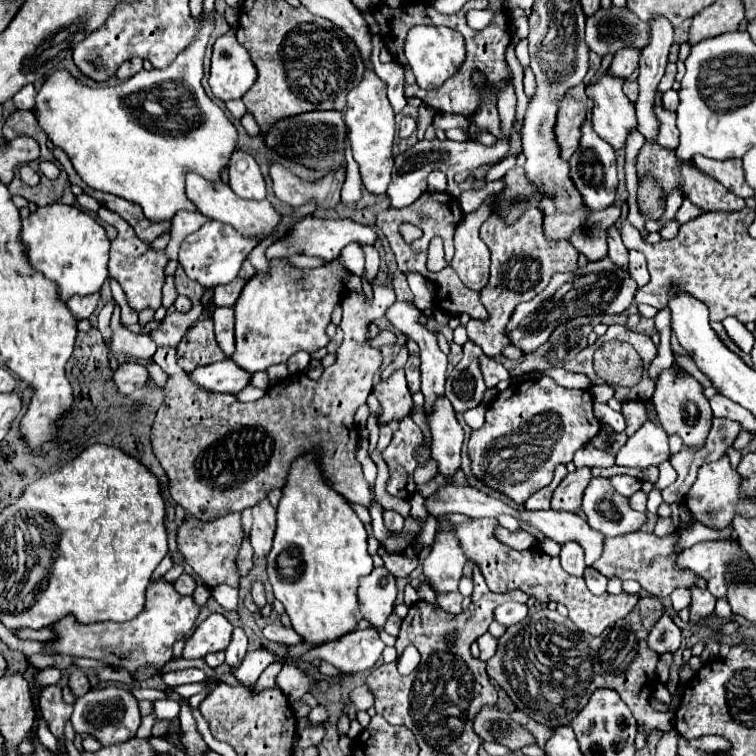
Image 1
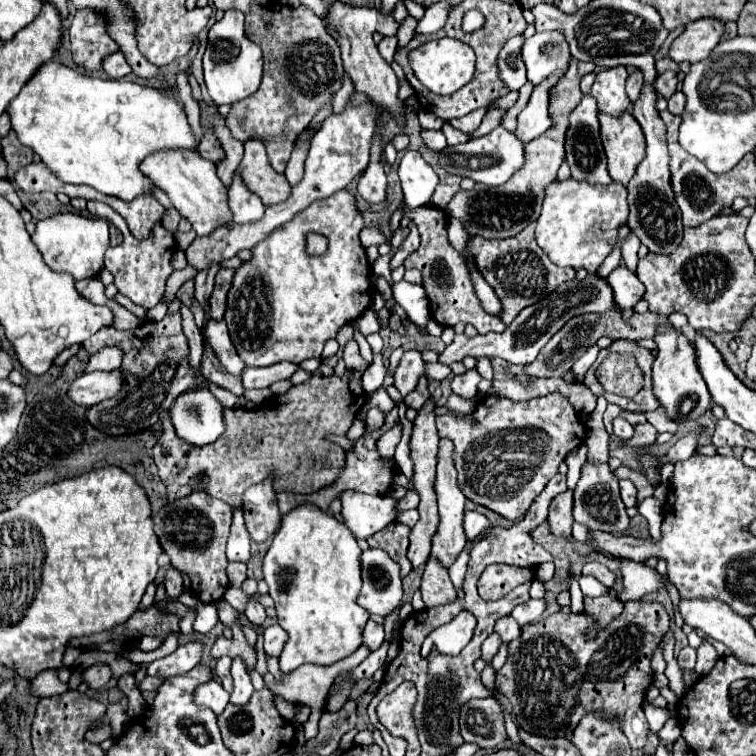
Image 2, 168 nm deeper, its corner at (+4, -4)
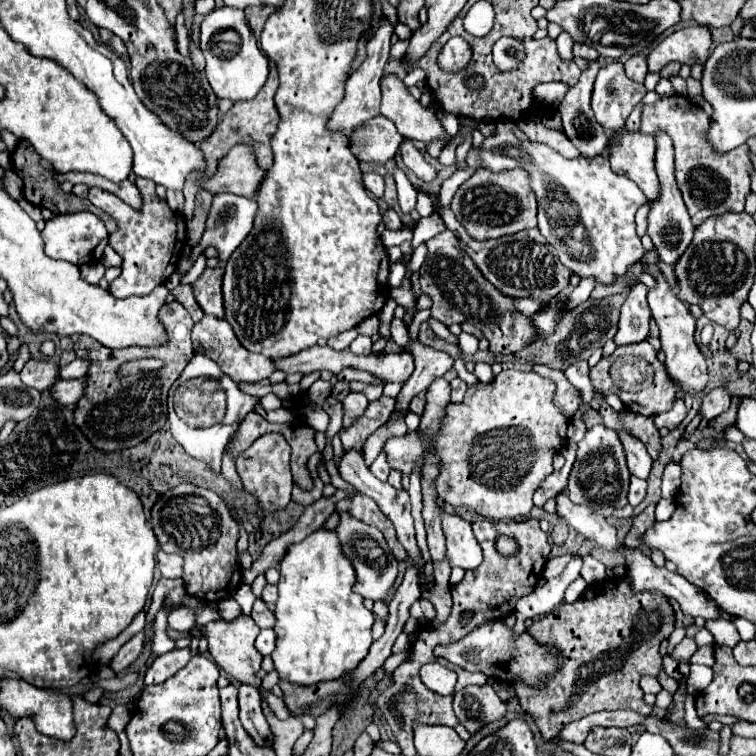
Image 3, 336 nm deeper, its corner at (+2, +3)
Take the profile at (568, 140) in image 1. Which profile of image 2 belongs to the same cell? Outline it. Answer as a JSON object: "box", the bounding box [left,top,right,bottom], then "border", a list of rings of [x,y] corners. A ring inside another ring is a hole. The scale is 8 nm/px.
{"box":[445,57,595,239],"border":[[[575,57],[571,59],[573,61],[569,63],[569,71],[565,73],[565,77],[551,89],[553,97],[549,101],[549,117],[553,125],[543,135],[539,135],[537,139],[525,145],[525,153],[527,153],[525,167],[513,173],[513,177],[503,185],[487,187],[483,183],[475,183],[471,191],[457,191],[451,197],[449,205],[445,207],[447,215],[459,219],[469,235],[485,237],[485,239],[507,239],[521,233],[529,223],[533,223],[541,215],[545,187],[555,179],[557,169],[561,161],[565,159],[563,141],[565,141],[565,131],[569,125],[569,111],[573,111],[573,107],[581,101],[581,95],[583,95],[579,91],[579,81],[583,75],[595,69],[593,63],[583,63]]]}

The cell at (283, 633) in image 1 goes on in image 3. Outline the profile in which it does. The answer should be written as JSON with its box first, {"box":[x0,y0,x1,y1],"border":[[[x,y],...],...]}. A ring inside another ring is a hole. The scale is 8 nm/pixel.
{"box":[255,628,275,656],"border":[[[273,628],[261,630],[261,634],[259,634],[257,640],[255,640],[255,646],[257,646],[257,650],[259,650],[263,656],[271,654],[271,652],[275,650],[275,632],[273,632]]]}

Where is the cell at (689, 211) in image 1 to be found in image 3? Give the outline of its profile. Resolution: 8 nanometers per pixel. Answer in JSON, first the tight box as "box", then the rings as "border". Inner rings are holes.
{"box":[641,96,753,226],"border":[[[669,96],[669,98],[663,98],[655,104],[649,104],[649,106],[643,106],[643,112],[641,112],[641,130],[647,132],[647,134],[655,134],[657,130],[663,130],[671,136],[673,140],[673,146],[675,146],[675,178],[677,178],[677,186],[683,194],[683,200],[685,200],[685,206],[689,210],[689,216],[691,216],[691,222],[695,226],[699,226],[705,218],[709,216],[715,216],[715,214],[725,214],[725,212],[743,212],[743,206],[745,206],[745,196],[749,194],[749,184],[751,184],[751,176],[749,172],[753,170],[753,162],[749,158],[751,150],[747,144],[731,150],[729,154],[725,156],[719,156],[717,152],[711,150],[711,146],[703,140],[703,132],[709,128],[709,116],[699,110],[687,96]]]}

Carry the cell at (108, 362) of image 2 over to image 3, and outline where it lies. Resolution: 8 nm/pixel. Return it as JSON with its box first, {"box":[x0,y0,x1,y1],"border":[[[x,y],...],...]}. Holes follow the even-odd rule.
{"box":[61,360,87,378],"border":[[[73,360],[69,366],[61,368],[61,378],[81,378],[87,372],[87,360]]]}

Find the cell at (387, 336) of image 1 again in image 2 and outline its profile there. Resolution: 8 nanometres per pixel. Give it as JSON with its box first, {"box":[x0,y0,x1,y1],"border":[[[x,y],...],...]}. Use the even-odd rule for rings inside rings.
{"box":[426,363,451,381],"border":[[[426,363],[426,375],[428,378],[435,379],[437,381],[442,381],[447,378],[451,373],[451,369],[447,365],[442,363]]]}

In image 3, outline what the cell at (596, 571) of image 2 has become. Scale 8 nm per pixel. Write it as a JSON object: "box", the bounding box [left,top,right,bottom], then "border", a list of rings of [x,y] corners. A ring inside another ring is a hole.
{"box":[581,556,605,584],"border":[[[583,556],[583,568],[581,568],[581,576],[587,584],[595,584],[599,580],[605,580],[605,566],[595,560],[593,556]]]}

